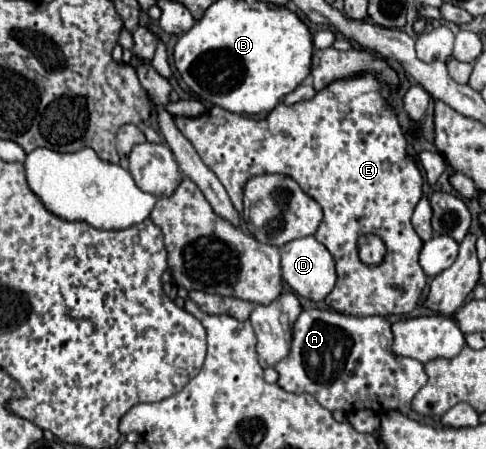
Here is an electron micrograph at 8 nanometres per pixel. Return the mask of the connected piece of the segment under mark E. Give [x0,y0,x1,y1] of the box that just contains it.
[176,73,426,317]

